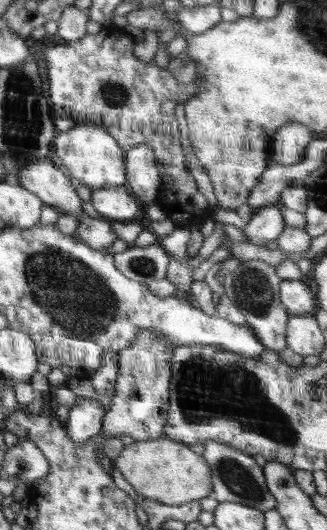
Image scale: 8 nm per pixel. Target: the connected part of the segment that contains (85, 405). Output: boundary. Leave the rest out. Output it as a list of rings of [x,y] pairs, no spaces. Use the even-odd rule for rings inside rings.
[[[78,397],[69,414],[66,423],[67,435],[75,445],[80,446],[101,432],[102,419],[106,412],[98,400]]]

